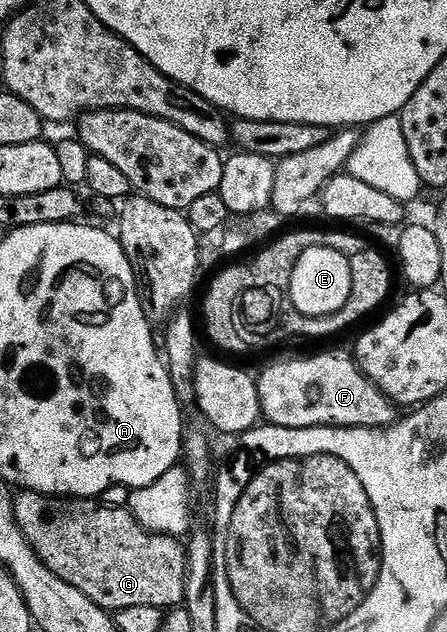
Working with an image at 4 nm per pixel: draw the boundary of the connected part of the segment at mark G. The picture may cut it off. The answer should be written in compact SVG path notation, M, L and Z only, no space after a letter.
M29 492L28 510L19 514L18 524L38 559L58 579L86 595L98 608L119 611L126 607L154 607L161 611L184 601L185 550L180 541L167 535L153 535L136 524L127 508L111 509L92 499L61 499Z

